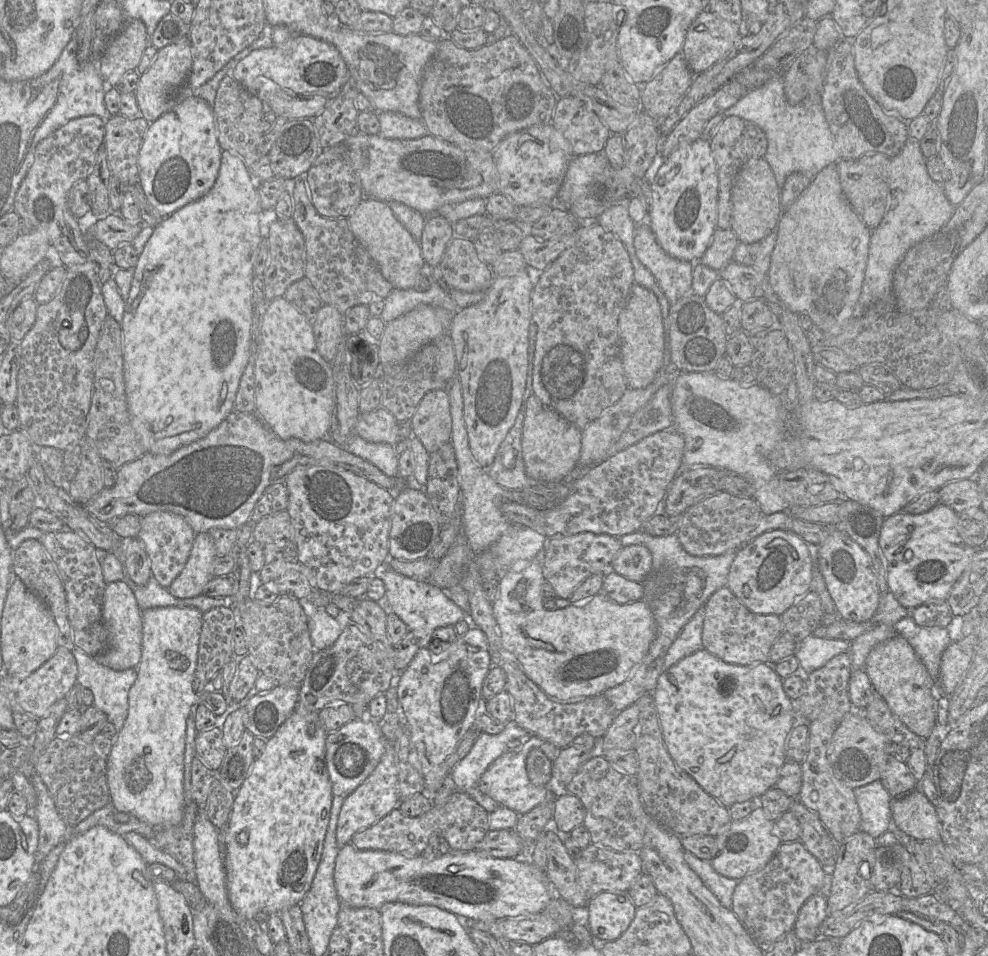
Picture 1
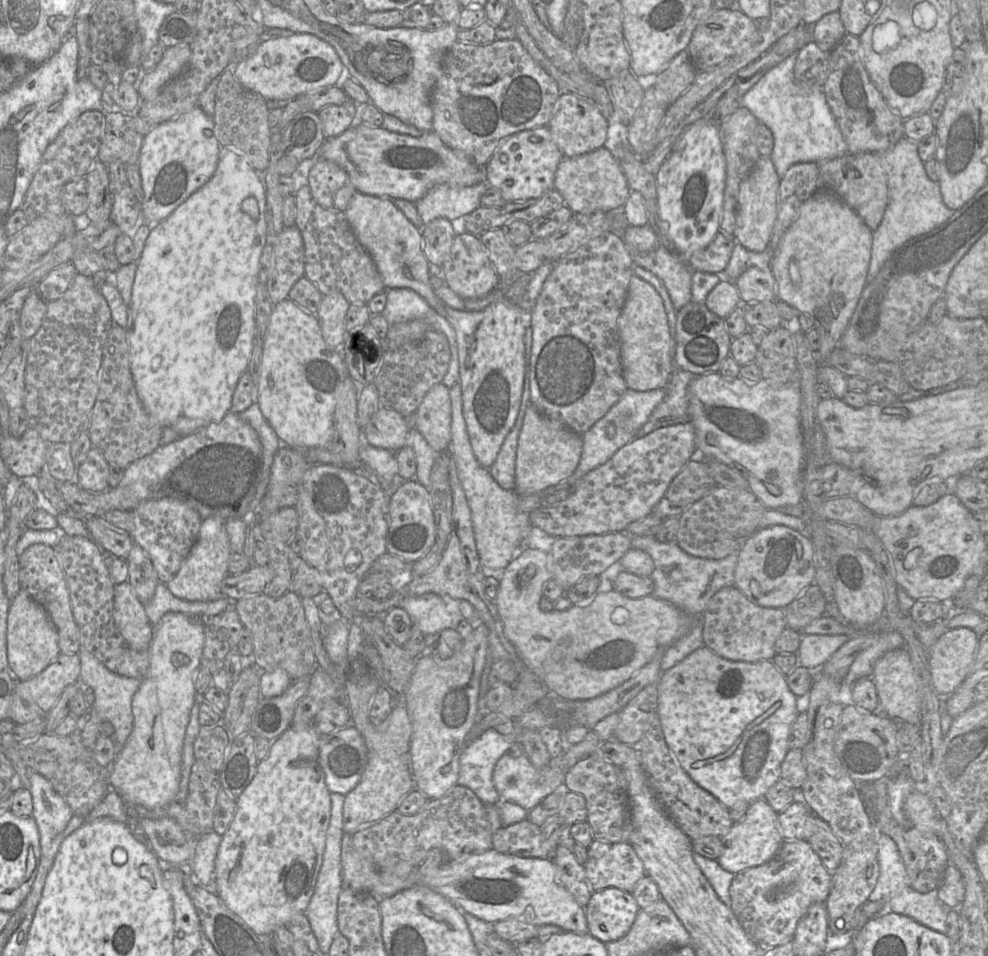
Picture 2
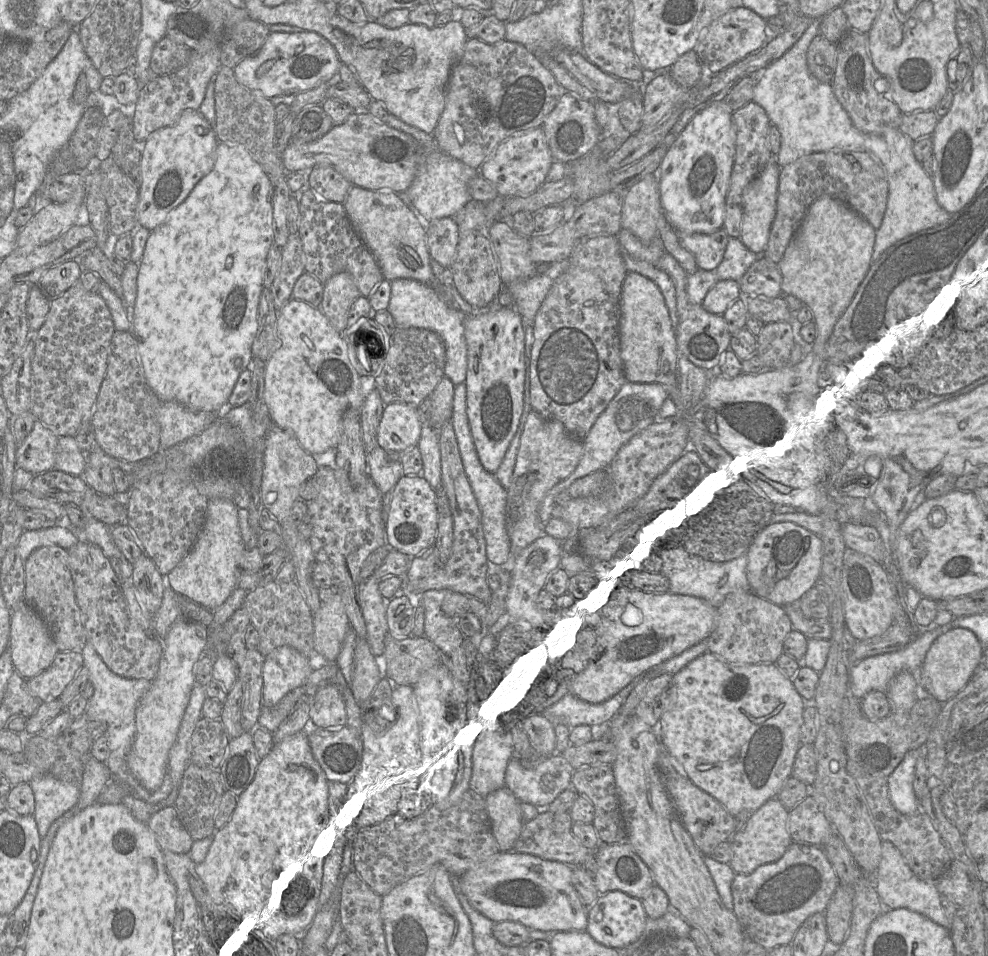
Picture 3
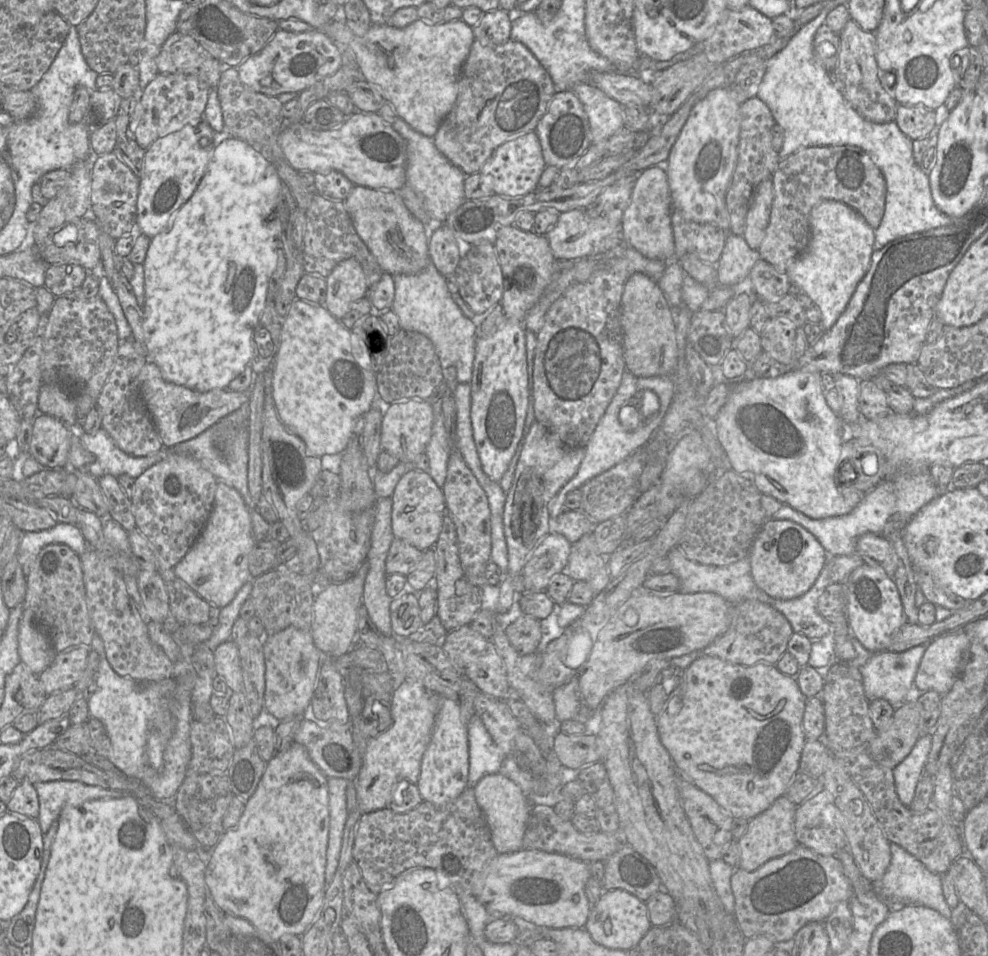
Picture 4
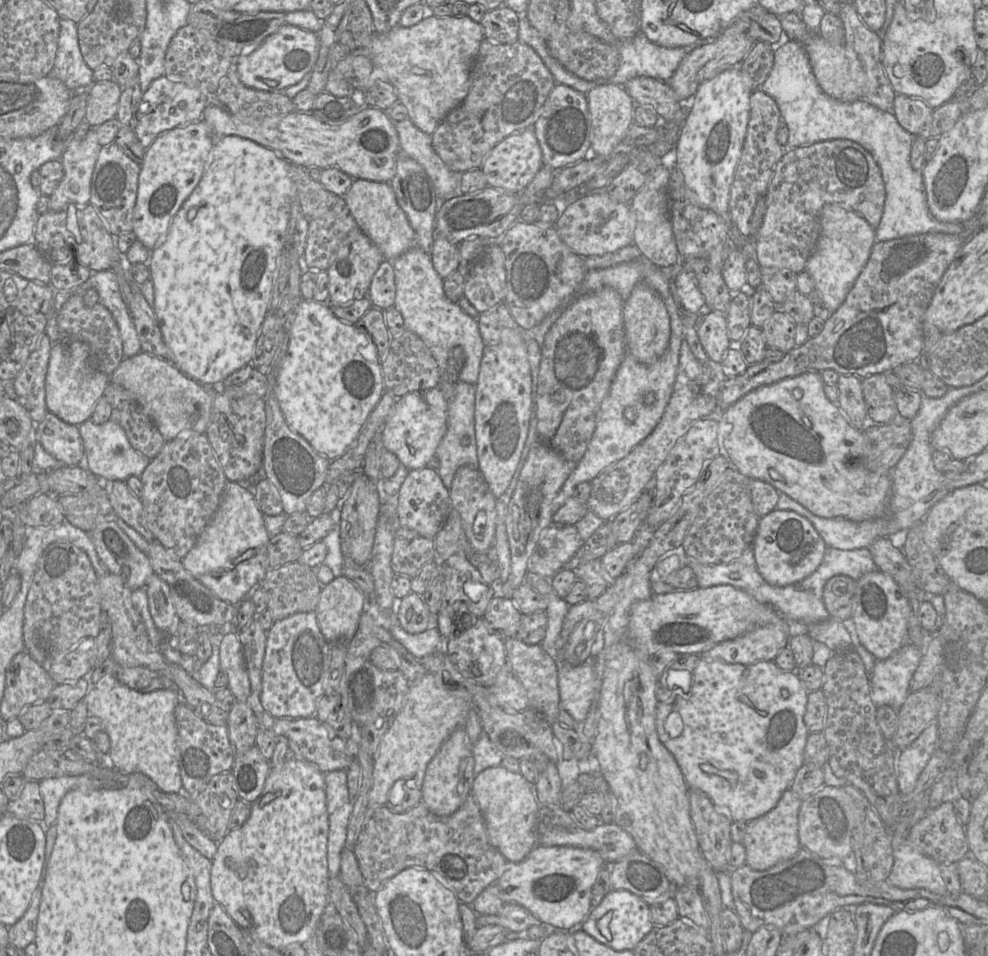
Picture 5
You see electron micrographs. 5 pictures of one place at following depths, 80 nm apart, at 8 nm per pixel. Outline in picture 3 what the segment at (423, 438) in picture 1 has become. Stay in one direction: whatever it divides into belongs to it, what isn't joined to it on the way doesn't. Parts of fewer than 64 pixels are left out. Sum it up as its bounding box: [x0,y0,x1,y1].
[420,376,455,432]

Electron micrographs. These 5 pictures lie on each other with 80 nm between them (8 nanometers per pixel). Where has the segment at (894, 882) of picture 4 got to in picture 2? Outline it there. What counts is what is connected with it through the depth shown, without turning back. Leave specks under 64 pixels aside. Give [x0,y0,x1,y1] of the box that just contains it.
[869,834,947,933]

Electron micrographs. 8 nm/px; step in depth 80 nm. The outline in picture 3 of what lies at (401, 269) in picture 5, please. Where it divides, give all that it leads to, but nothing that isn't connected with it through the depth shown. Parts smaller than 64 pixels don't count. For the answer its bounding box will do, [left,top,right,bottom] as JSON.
[387,278,472,386]

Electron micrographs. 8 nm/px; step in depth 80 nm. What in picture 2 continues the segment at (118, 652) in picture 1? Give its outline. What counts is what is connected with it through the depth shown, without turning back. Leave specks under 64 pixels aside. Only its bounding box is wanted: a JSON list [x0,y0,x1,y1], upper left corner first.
[114,581,154,651]

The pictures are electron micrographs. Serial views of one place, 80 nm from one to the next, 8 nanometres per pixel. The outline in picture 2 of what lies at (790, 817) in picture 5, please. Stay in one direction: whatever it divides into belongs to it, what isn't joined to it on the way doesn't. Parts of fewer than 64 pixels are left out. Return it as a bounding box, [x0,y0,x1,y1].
[716,798,785,874]

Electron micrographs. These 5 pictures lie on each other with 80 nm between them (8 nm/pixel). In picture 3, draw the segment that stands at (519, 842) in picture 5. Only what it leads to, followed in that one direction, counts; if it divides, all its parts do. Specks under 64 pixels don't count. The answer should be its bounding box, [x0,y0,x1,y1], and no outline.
[485,786,524,851]

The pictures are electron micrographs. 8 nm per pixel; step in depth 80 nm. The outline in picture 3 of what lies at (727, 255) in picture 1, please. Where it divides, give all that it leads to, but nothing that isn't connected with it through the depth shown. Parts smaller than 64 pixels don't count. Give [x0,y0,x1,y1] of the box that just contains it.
[676,229,729,271]

